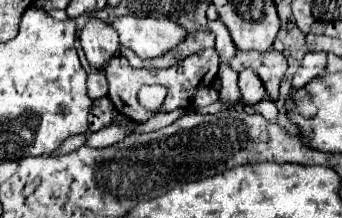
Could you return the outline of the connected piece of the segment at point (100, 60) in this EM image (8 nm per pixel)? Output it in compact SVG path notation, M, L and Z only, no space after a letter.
M92 16L80 32L80 44L90 66L94 66L96 70L104 70L120 48L116 32L112 32L112 28L108 28L106 22Z

